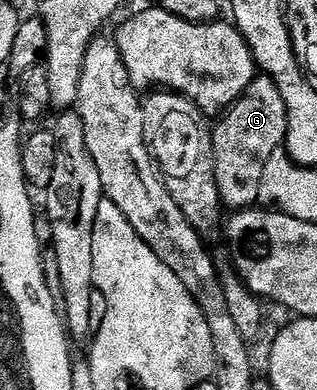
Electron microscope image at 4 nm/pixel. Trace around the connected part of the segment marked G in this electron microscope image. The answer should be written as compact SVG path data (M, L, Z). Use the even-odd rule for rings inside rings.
M258 76L245 89L245 95L220 115L218 126L212 127L213 163L215 164L215 180L221 193L221 201L226 207L233 206L234 211L252 207L259 199L259 184L263 184L263 168L267 168L267 160L276 150L282 149L287 136L287 104L283 104L283 96L279 88L270 78Z

